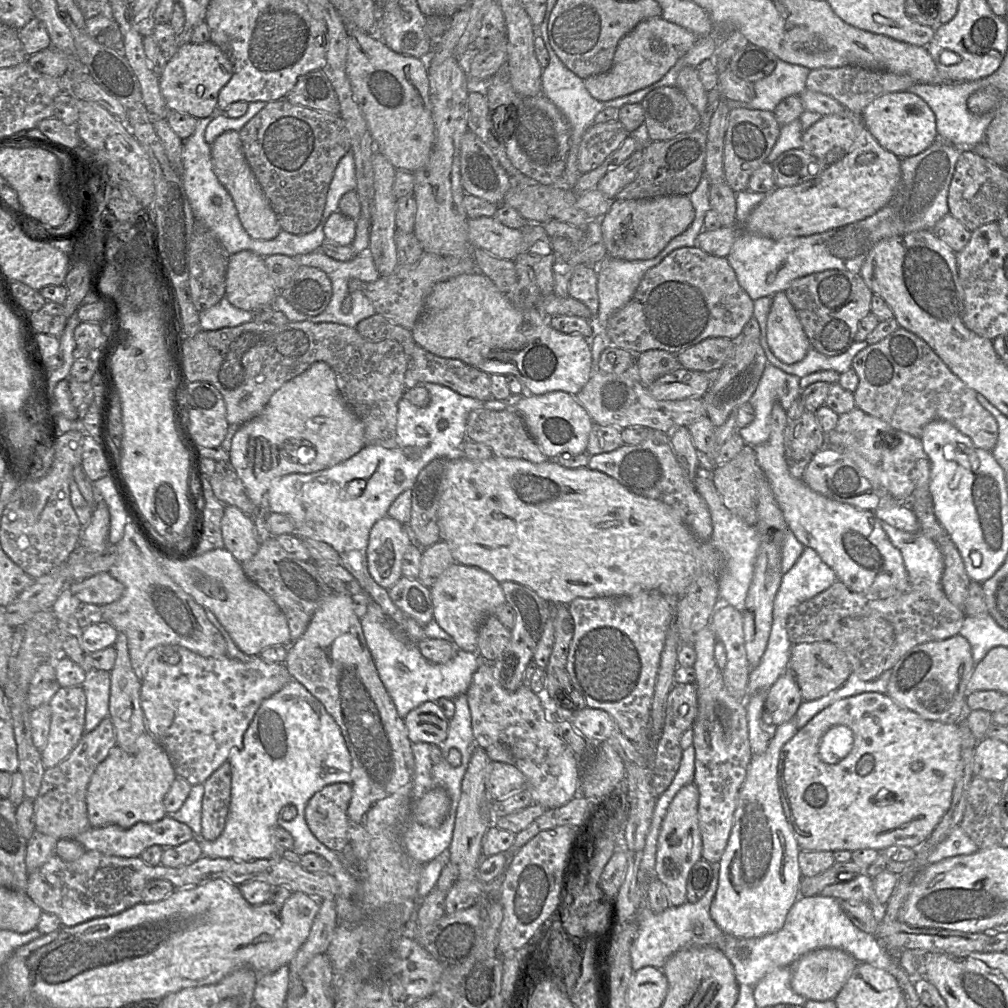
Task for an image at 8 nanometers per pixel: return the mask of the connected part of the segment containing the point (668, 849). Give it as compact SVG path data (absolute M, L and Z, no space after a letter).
M695 784L683 786L671 801L657 840L654 876L667 889L670 906L686 902L686 880L693 865L702 859L702 838L698 823L699 792Z

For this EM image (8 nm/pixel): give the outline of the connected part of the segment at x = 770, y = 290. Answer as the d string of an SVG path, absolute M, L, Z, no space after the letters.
M936 139L922 153L901 159L900 180L883 208L863 220L810 236L772 239L744 230L743 225L750 213L767 194L748 190L736 193L736 227L739 231L726 258L739 285L755 301L785 292L793 280L812 273L836 269L859 274L869 252L879 241L931 230L948 214L948 190L962 151L961 148Z

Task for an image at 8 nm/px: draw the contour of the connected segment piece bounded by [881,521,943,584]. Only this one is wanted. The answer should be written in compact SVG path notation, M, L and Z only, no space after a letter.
M882 521L881 527L903 558L909 583L941 584L943 558L937 544L921 530L913 533Z

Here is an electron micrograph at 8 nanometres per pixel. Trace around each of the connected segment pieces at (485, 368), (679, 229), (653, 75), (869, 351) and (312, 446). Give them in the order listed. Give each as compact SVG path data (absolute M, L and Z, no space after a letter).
M479 272L463 274L437 283L427 295L422 313L411 330L417 345L444 358L459 359L489 375L515 376L523 385L523 396L562 391L576 395L592 376L592 352L589 338L565 334L553 329L547 316L538 309L515 308L496 285Z
M670 195L651 199L611 201L609 210L599 220L607 255L621 260L649 260L656 257L676 236L683 233L693 222L695 210L688 195Z
M663 17L644 20L619 41L611 68L586 78L585 88L598 101L609 101L641 90L662 79L698 38L693 32Z
M899 327L881 341L868 345L855 355L851 368L859 380L853 392L856 407L870 416L885 421L893 429L921 439L924 427L932 421L940 420L952 424L968 436L976 447L989 452L995 448L998 425L992 414L978 402L977 392L954 375L933 349L912 332Z
M317 361L281 386L258 416L238 428L231 441L229 462L260 509L263 495L280 477L332 467L364 446L362 422L342 399L330 366Z

